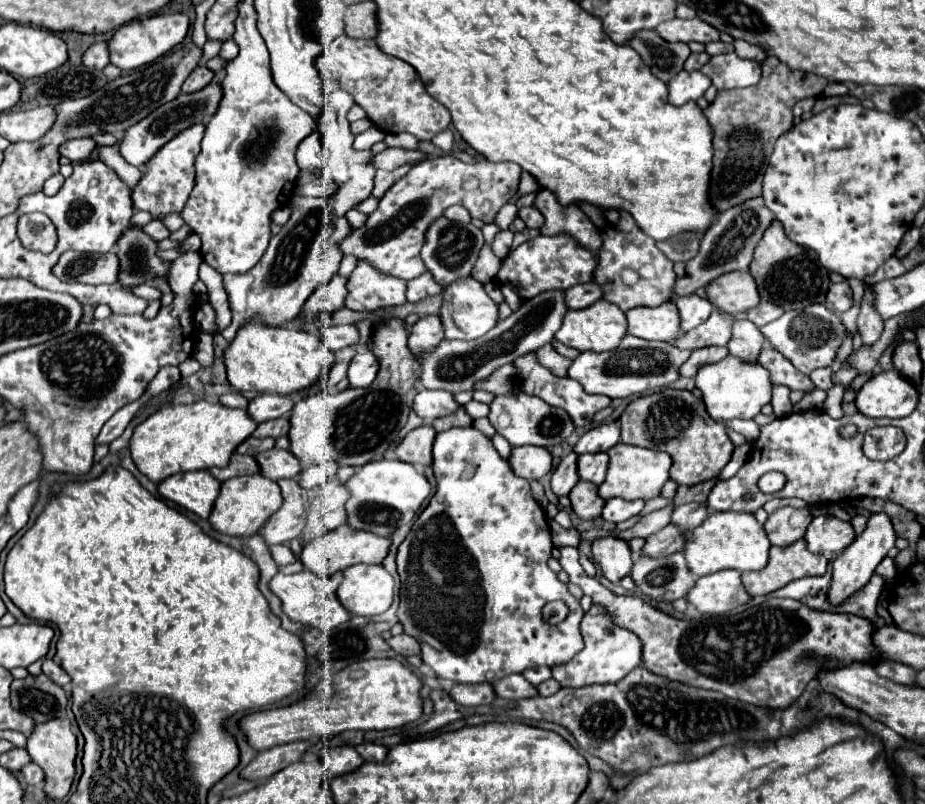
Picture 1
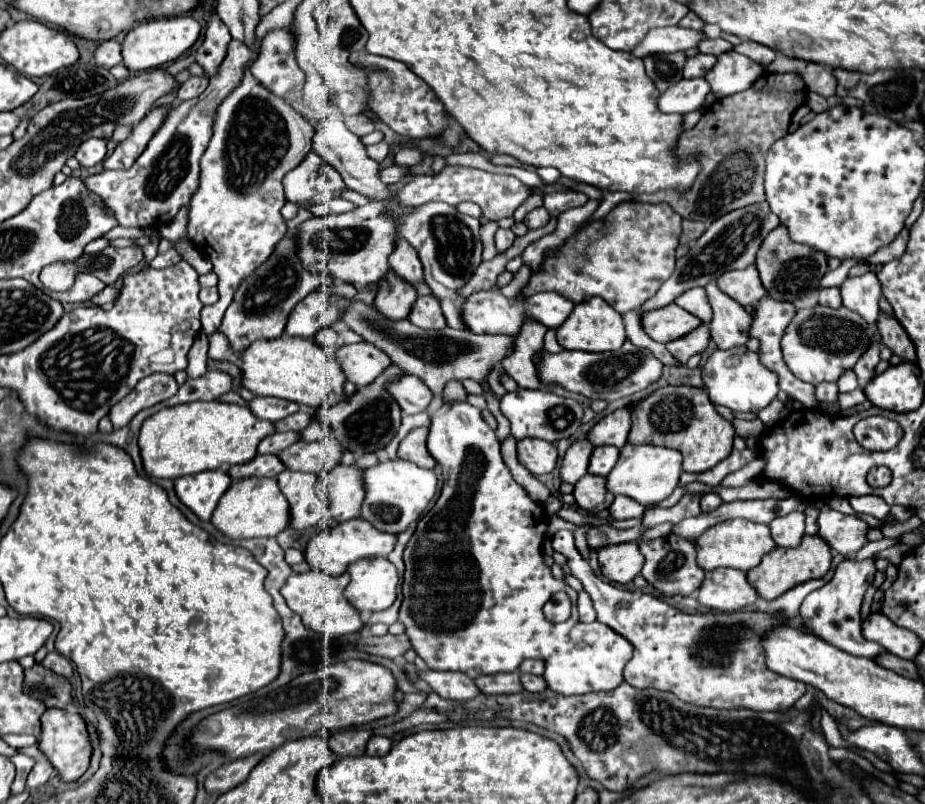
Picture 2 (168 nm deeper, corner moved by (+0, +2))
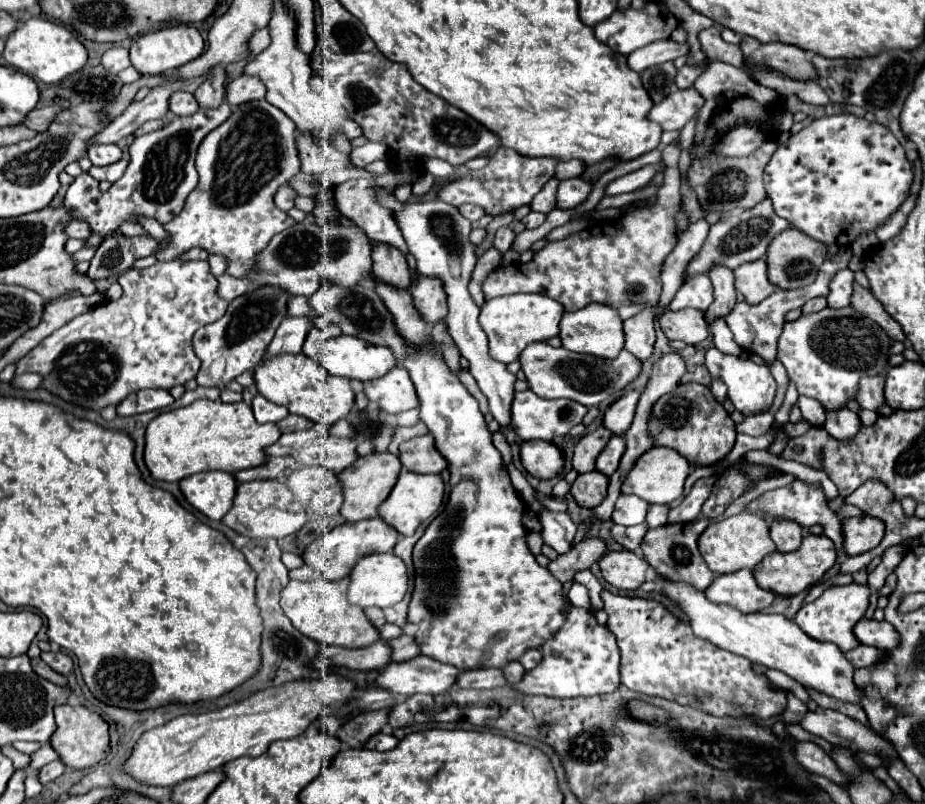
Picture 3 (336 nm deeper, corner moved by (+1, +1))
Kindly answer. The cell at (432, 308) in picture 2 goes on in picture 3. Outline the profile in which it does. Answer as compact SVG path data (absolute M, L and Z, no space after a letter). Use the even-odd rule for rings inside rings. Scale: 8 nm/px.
M419 275L409 291L415 299L417 311L429 325L435 325L437 321L447 317L447 293L441 279Z

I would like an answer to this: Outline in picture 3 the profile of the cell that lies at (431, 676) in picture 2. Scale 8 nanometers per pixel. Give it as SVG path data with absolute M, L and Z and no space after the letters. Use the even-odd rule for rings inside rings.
M419 655L415 659L403 663L389 663L379 671L375 683L381 689L415 695L415 693L443 693L455 685L459 675L457 667L447 663L439 663L427 655Z

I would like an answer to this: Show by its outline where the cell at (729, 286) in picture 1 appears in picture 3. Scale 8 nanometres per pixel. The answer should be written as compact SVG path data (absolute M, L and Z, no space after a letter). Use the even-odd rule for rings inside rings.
M757 259L751 263L743 263L735 269L735 289L743 293L749 305L757 305L765 297L769 297L777 287L771 285L767 277L767 263L763 259Z

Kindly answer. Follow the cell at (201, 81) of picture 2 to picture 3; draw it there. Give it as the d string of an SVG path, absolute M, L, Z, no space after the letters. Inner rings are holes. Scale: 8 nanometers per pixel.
M175 91L171 97L169 97L169 111L173 115L193 115L195 111L199 109L199 105L195 103L195 97L191 93L185 93L185 91Z

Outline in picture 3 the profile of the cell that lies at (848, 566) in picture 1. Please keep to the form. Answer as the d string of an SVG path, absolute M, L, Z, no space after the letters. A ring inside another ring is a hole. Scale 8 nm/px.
M851 583L847 587L829 587L823 591L823 595L819 599L815 599L813 603L801 607L797 611L797 615L793 617L793 621L813 639L817 641L829 641L833 645L837 645L843 653L849 649L855 649L859 645L859 641L855 639L851 627L863 619L865 611L869 607L869 589L861 587L857 583Z

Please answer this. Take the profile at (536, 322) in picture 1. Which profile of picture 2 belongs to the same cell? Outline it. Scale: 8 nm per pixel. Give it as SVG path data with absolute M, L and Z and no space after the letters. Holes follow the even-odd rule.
M348 302L346 312L342 316L346 326L360 334L366 342L378 346L384 350L394 364L398 364L402 370L408 370L408 374L418 376L436 396L436 402L440 402L440 392L450 380L476 380L476 382L488 382L488 376L492 370L500 368L500 362L504 360L506 354L514 350L516 336L490 336L482 334L476 336L468 330L456 330L456 328L444 328L438 332L428 332L412 326L408 320L404 322L390 322L384 318L374 306L366 306L362 302Z

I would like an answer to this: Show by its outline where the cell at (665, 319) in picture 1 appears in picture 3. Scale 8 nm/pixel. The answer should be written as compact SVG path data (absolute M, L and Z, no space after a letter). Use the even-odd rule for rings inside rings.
M699 309L665 311L659 317L659 325L667 339L679 339L683 343L701 343L709 335L709 323Z

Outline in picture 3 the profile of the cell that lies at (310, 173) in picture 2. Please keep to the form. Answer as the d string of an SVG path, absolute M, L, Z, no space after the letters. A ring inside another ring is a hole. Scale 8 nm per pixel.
M283 185L283 187L279 187L279 191L275 193L275 205L281 209L281 211L289 211L289 209L293 209L293 201L295 201L295 197L297 197L297 193L289 187L289 185Z

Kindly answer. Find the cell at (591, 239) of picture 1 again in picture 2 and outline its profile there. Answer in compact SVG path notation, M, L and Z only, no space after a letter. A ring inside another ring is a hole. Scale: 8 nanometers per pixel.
M554 192L554 194L546 194L544 196L544 208L550 212L552 218L556 218L558 214L562 214L568 208L574 206L582 206L588 200L586 194L582 192Z

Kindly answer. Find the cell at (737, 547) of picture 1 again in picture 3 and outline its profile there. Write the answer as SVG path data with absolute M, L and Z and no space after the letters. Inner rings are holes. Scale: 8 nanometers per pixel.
M739 513L717 523L711 523L699 537L699 551L713 573L735 573L739 569L753 569L765 555L775 551L775 543L769 537L769 521L761 515Z

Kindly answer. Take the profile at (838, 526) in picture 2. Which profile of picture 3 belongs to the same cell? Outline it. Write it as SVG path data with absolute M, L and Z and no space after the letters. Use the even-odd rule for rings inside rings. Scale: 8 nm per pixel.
M851 517L843 519L845 551L849 555L861 555L877 547L885 535L885 523L877 517Z

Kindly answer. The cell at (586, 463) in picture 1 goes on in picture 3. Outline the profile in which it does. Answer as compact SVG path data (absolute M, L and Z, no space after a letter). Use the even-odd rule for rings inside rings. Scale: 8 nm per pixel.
M613 435L611 441L607 443L607 447L599 453L597 457L597 471L601 471L603 475L613 475L617 465L619 465L619 459L625 451L625 439L623 435Z

